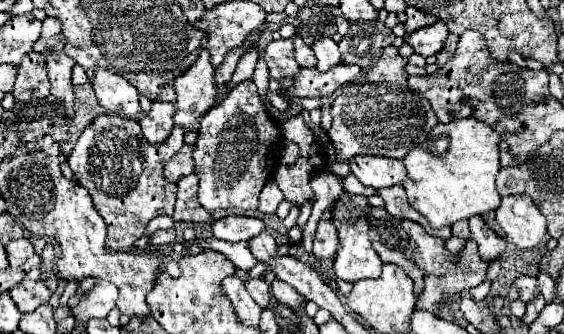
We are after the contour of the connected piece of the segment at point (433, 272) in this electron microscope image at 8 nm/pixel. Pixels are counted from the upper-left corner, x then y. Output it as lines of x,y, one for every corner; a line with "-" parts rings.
402,220
400,222
402,226
408,228
408,234
410,234
410,248
412,248
412,254
414,254
414,260
418,262
418,268
424,272
424,292
422,296
418,298
416,302
416,308
420,310
430,310
430,312
438,312
440,304
452,296
452,294
458,294
462,290
468,290
468,288
474,288
478,284
484,282
486,278
486,270
488,270
488,264
480,258
478,254
478,248
476,248
476,242
466,242
466,246
458,252
460,260
454,264
452,258
456,258
456,254
450,254
446,248
444,248
444,240
442,238
436,238
436,236
430,236
420,224
412,222
412,220

